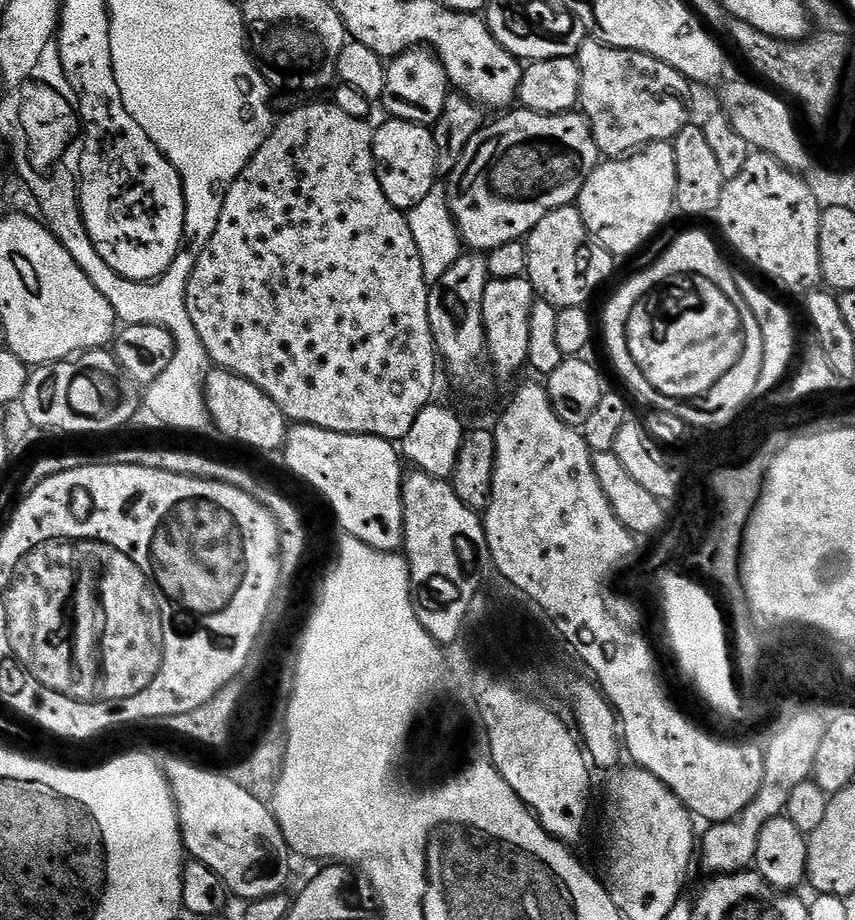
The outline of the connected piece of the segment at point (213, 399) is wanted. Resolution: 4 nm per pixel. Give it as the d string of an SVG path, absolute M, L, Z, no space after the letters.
M223 370L209 371L204 378L204 401L208 407L211 423L228 440L237 440L248 448L257 448L260 452L272 452L283 449L284 439L288 437L289 421L258 386L246 378L235 376Z

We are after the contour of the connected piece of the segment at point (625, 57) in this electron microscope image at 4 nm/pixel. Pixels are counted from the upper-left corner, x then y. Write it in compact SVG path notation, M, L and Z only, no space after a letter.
M592 38L585 39L584 45L580 47L579 53L575 59L580 67L580 103L578 108L584 119L587 120L588 125L592 127L594 142L598 146L601 157L619 158L629 155L641 148L645 148L648 144L653 144L654 142L662 142L663 140L671 142L672 139L690 123L688 111L692 108L691 100L694 88L681 72L674 70L674 66L666 66L666 62L662 62L658 58L654 58L645 52L635 52L629 48L612 48L609 44L605 44L596 38L593 38L593 40Z

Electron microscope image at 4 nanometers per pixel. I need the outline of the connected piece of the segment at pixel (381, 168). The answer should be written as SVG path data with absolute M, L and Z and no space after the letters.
M385 119L381 128L377 127L372 133L372 157L376 163L376 177L382 186L382 194L395 208L409 210L417 206L432 187L438 183L438 169L436 166L436 137L431 127L422 124L411 124L405 120Z

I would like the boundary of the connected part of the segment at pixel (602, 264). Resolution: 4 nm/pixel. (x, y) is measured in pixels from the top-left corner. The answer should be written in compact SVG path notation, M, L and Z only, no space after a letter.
M579 207L559 208L526 237L528 246L528 270L526 278L532 283L532 291L539 299L555 308L582 308L596 292L596 287L612 272L614 257L590 234L586 222L582 222Z

